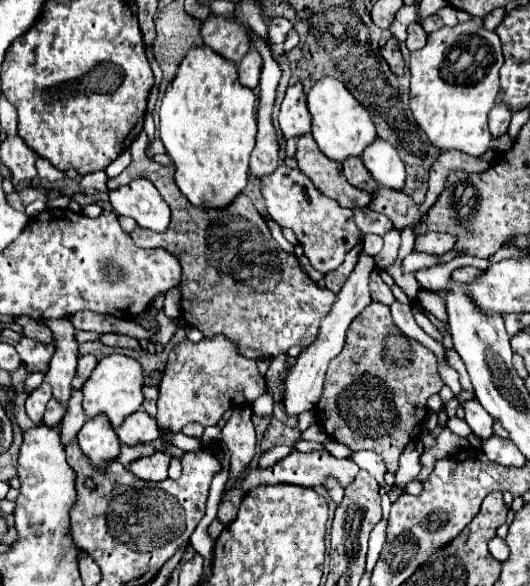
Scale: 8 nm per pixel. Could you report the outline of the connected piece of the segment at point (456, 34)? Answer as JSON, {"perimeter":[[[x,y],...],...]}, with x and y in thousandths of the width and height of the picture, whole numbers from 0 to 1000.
{"perimeter":[[[885,31],[858,48],[836,44],[813,55],[794,85],[775,89],[775,191],[832,256],[866,256],[908,266],[923,253],[926,225],[919,195],[942,160],[942,119],[949,113],[945,72],[930,51],[911,44],[911,31]]]}

